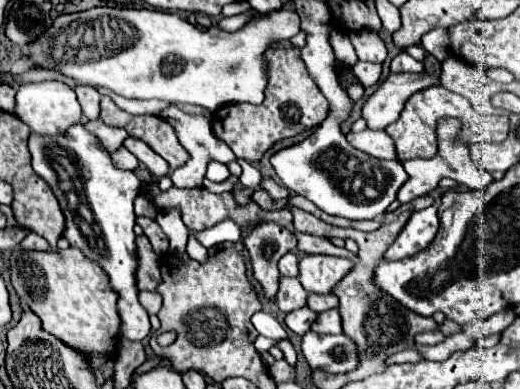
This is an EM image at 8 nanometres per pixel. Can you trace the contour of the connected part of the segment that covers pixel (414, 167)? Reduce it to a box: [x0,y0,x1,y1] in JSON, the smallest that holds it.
[398,117,492,205]

